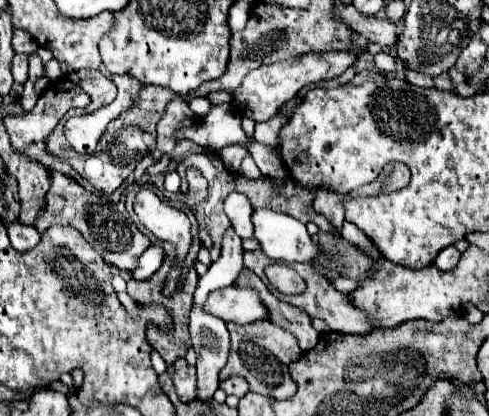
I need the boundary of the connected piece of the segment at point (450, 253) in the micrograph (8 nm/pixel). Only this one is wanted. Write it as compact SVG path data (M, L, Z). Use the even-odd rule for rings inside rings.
M447 246L439 252L437 260L435 260L435 266L441 268L441 270L451 270L453 266L457 264L457 248L455 246Z

